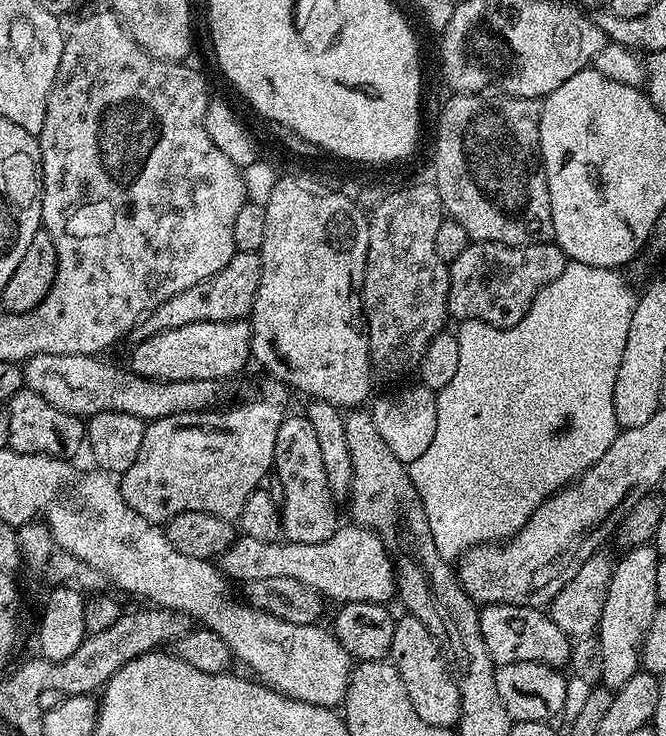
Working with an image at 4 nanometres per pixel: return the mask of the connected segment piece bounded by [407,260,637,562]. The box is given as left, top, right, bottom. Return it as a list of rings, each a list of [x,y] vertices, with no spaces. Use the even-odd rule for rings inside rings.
[[[569,262],[542,291],[534,298],[530,310],[513,328],[495,328],[486,322],[466,320],[455,329],[458,338],[458,370],[450,386],[436,392],[438,406],[438,427],[434,429],[434,439],[430,442],[426,454],[412,464],[407,465],[410,478],[422,498],[422,506],[426,510],[426,518],[430,522],[430,534],[434,534],[434,546],[452,562],[474,544],[491,544],[507,540],[517,532],[534,514],[534,510],[548,496],[573,483],[581,476],[614,442],[618,433],[616,415],[614,414],[614,378],[618,378],[618,366],[622,366],[622,350],[626,350],[626,334],[630,334],[630,314],[634,314],[637,293],[620,277],[619,271],[598,266],[586,266],[582,262]]]

